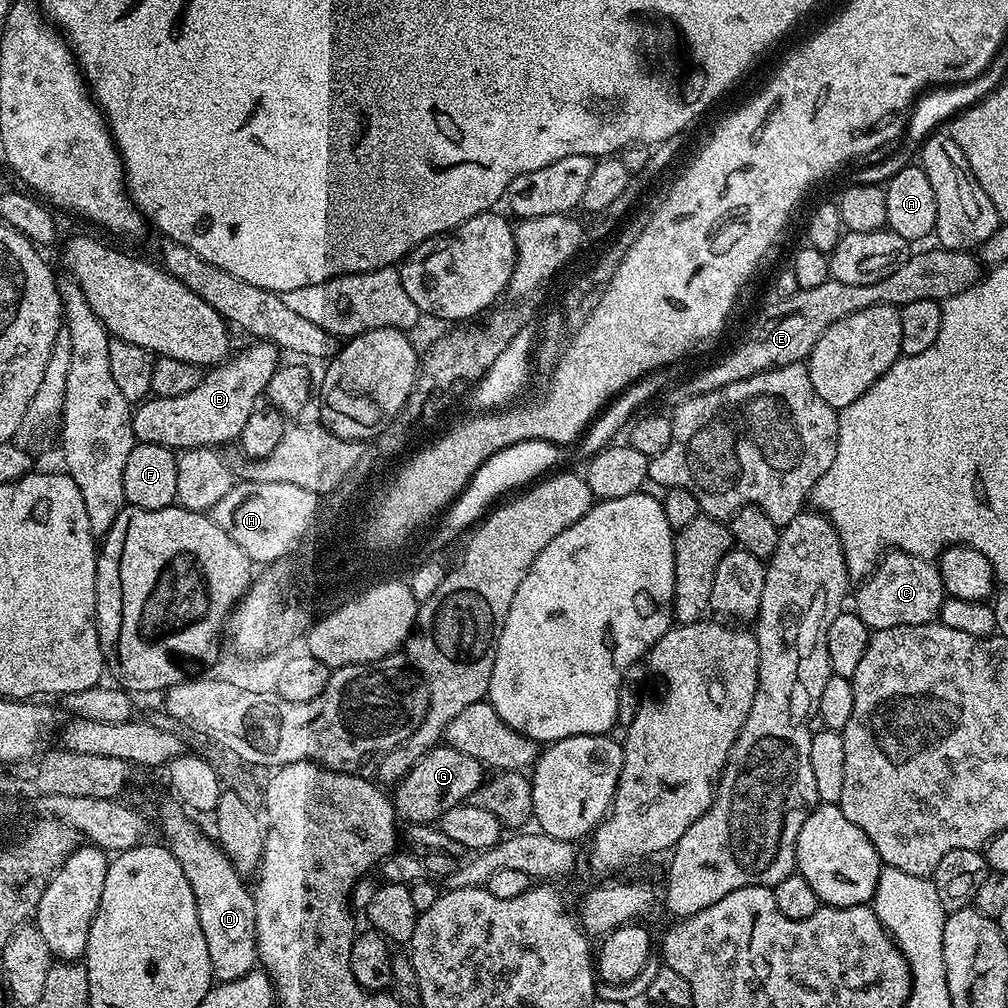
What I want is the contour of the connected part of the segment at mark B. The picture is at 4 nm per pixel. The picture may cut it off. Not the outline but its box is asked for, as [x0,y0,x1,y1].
[132,342,282,450]

